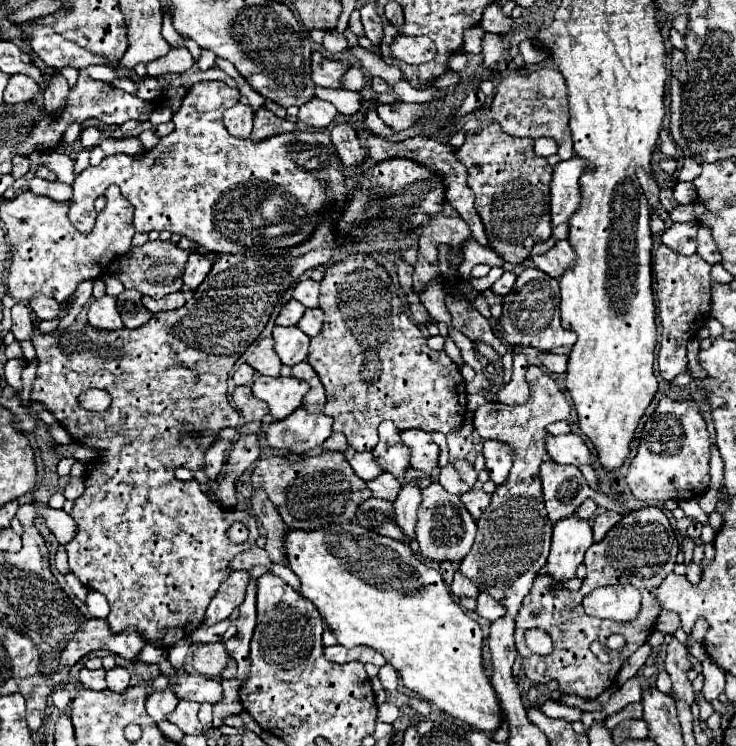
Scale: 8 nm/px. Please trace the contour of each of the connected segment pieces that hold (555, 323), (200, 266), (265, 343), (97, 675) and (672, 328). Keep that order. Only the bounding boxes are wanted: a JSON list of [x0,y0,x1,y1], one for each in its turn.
[[496,268,576,352],[182,252,212,288],[248,338,282,378],[80,668,106,690],[654,244,710,380]]

